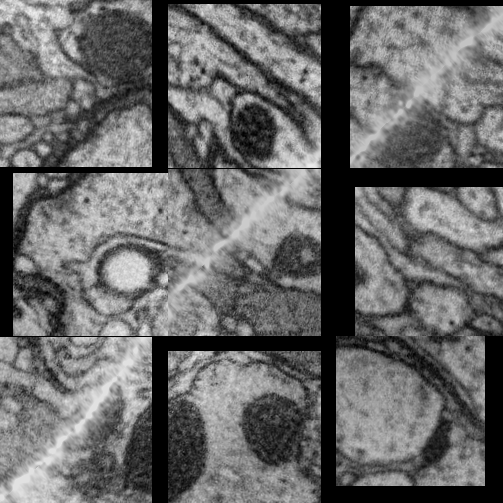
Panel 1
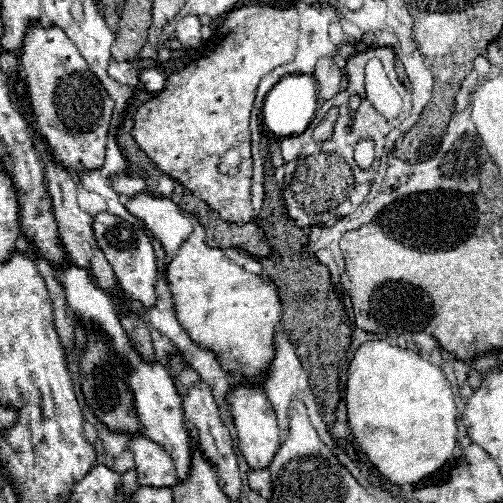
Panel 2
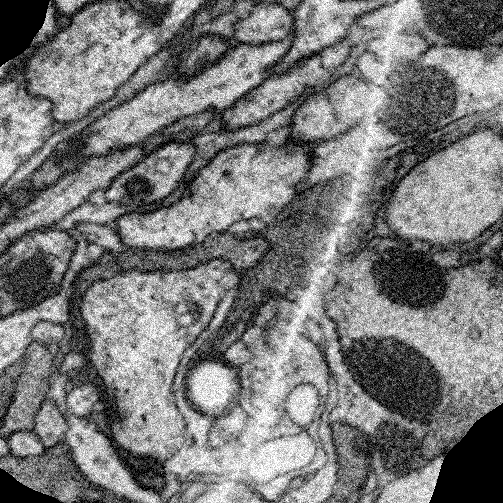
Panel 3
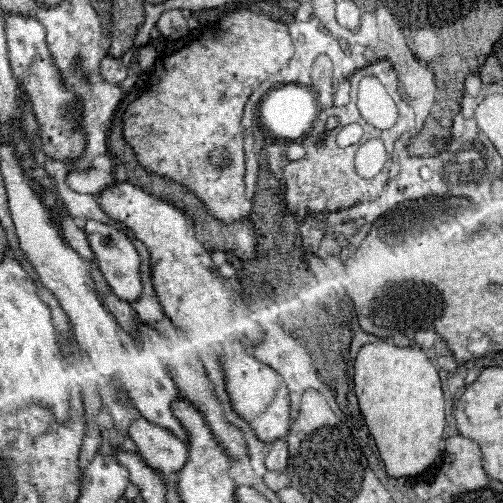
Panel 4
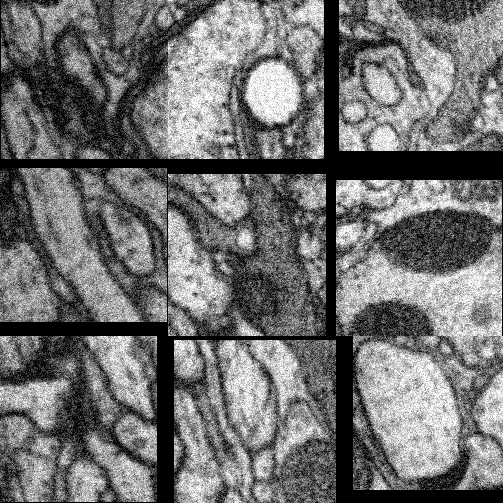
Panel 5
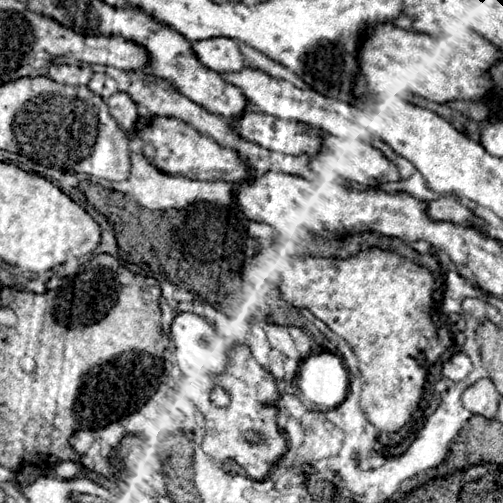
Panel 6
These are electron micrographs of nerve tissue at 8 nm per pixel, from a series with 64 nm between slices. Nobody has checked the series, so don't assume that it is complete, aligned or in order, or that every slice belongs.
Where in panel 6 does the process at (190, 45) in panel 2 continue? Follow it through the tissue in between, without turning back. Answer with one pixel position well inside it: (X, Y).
(457, 367)

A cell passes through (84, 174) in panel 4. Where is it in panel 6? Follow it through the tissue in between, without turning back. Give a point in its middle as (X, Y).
(443, 208)

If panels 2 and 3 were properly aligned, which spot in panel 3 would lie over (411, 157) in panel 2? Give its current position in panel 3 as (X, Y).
(349, 425)

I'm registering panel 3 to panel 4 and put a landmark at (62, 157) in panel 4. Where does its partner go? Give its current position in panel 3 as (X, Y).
(48, 243)

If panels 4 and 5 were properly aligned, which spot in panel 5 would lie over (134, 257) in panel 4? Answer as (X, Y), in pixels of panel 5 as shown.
(150, 238)

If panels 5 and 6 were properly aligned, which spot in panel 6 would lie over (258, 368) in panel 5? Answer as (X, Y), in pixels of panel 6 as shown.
(173, 170)

